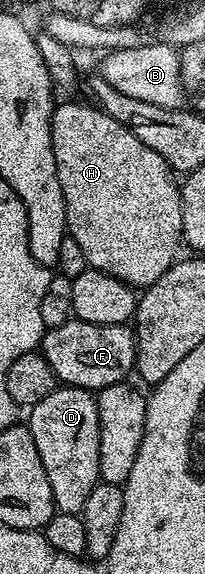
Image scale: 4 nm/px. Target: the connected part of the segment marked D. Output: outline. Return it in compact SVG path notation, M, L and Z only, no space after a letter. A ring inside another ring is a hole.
M67 385L57 386L56 390L50 393L50 397L42 397L27 412L28 420L26 426L28 432L34 437L34 446L38 448L38 457L42 457L42 469L46 469L46 481L50 481L50 493L56 502L56 510L62 513L74 513L80 515L86 505L86 497L90 497L90 489L94 489L97 483L101 482L100 466L98 465L98 453L100 452L100 422L98 421L98 405L96 404L96 395L93 392L82 389L81 387L70 387Z

